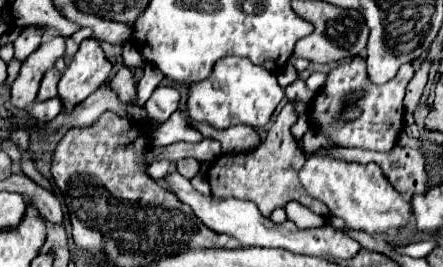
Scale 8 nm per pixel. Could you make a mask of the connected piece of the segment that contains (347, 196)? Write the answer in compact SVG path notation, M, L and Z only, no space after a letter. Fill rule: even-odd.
M308 156L300 170L300 182L312 198L324 202L334 216L346 222L348 228L364 230L372 236L386 232L386 228L400 228L412 218L410 202L406 202L400 192L388 184L388 178L380 172L380 166L372 162L358 164L328 156Z

